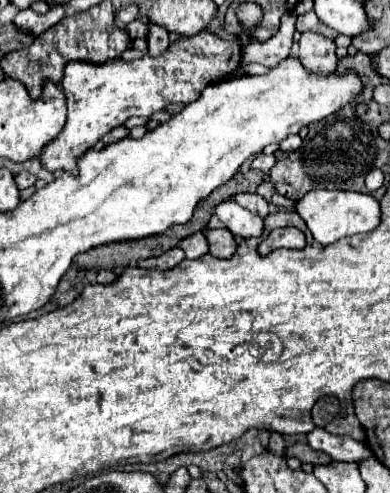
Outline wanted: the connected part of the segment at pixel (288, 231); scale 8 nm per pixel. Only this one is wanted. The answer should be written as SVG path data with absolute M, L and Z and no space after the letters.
M284 227L274 229L264 241L262 241L262 255L268 255L274 249L302 249L304 247L304 233L296 227Z

